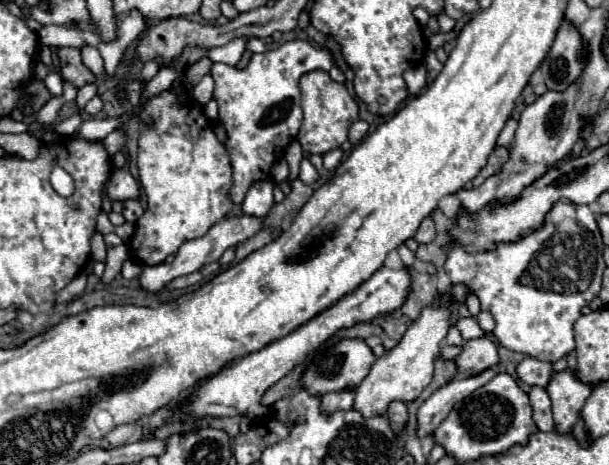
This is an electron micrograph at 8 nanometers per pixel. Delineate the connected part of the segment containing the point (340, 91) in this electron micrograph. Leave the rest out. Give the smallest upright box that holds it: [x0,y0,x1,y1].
[297,71,359,153]

